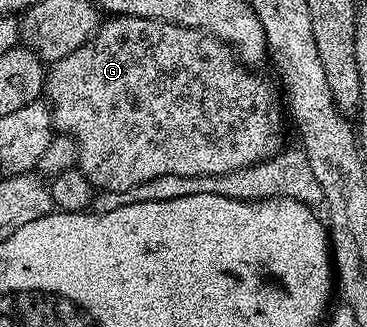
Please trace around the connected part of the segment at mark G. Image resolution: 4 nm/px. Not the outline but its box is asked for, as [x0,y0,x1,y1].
[44,17,280,191]

